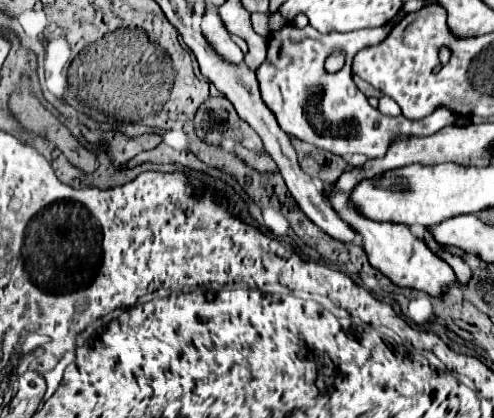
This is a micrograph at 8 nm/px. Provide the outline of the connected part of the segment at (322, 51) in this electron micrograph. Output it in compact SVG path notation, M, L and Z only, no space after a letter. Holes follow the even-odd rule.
M287 22L279 32L273 32L267 44L267 58L255 70L255 74L261 98L275 114L281 130L293 138L315 144L317 148L333 152L337 156L365 154L367 158L379 158L385 154L385 148L389 148L389 140L393 140L393 136L429 136L443 126L455 124L459 116L447 106L437 108L437 112L425 116L423 120L407 120L405 116L383 116L355 86L351 72L353 56L363 48L381 44L381 40L389 36L389 32L391 24L375 30L353 30L347 34L321 34L311 26L301 30L291 22ZM339 48L347 52L349 72L329 74L325 70L325 58Z

